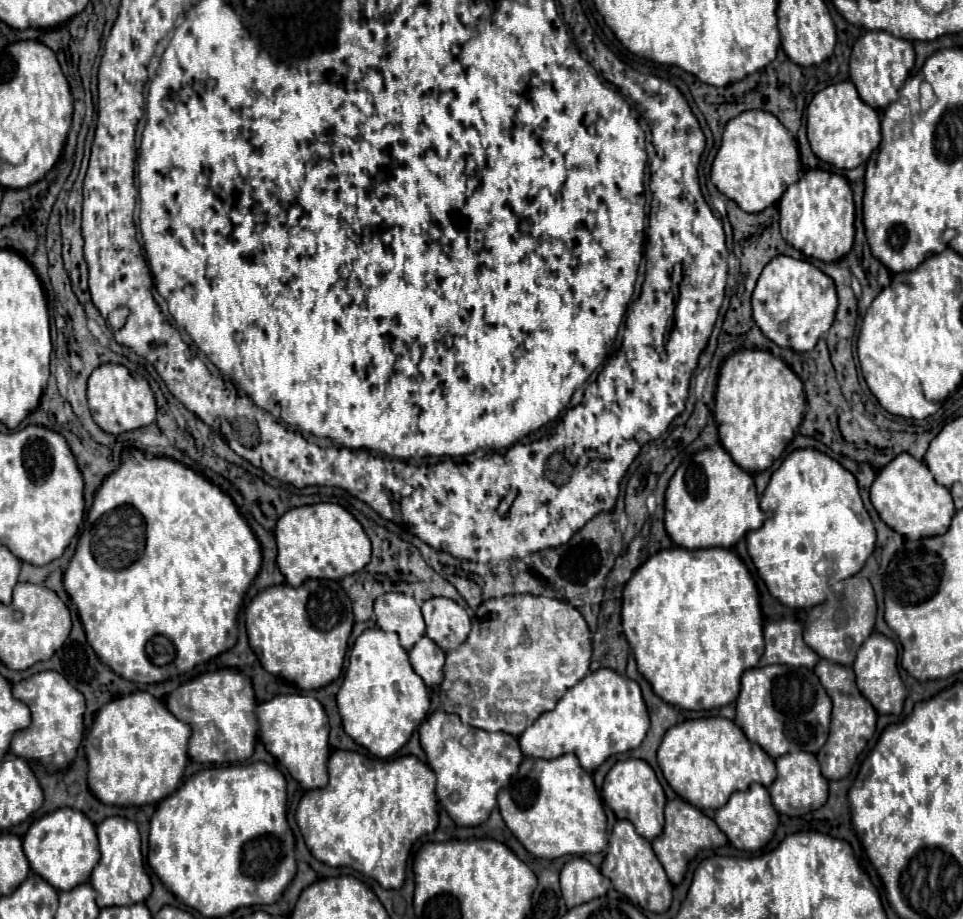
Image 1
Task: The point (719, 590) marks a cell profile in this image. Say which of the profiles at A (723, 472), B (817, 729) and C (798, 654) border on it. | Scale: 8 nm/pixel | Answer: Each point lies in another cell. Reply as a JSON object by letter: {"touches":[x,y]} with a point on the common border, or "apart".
{"A":{"touches":[702,548]},"B":{"touches":[740,681]},"C":{"touches":[764,643]}}

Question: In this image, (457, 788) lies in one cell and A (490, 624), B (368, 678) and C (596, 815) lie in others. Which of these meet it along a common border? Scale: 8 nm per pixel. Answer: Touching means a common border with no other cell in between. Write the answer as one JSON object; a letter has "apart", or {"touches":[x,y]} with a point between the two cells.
{"A":{"touches":[476,726]},"B":{"touches":[422,722]},"C":{"touches":[508,782]}}

